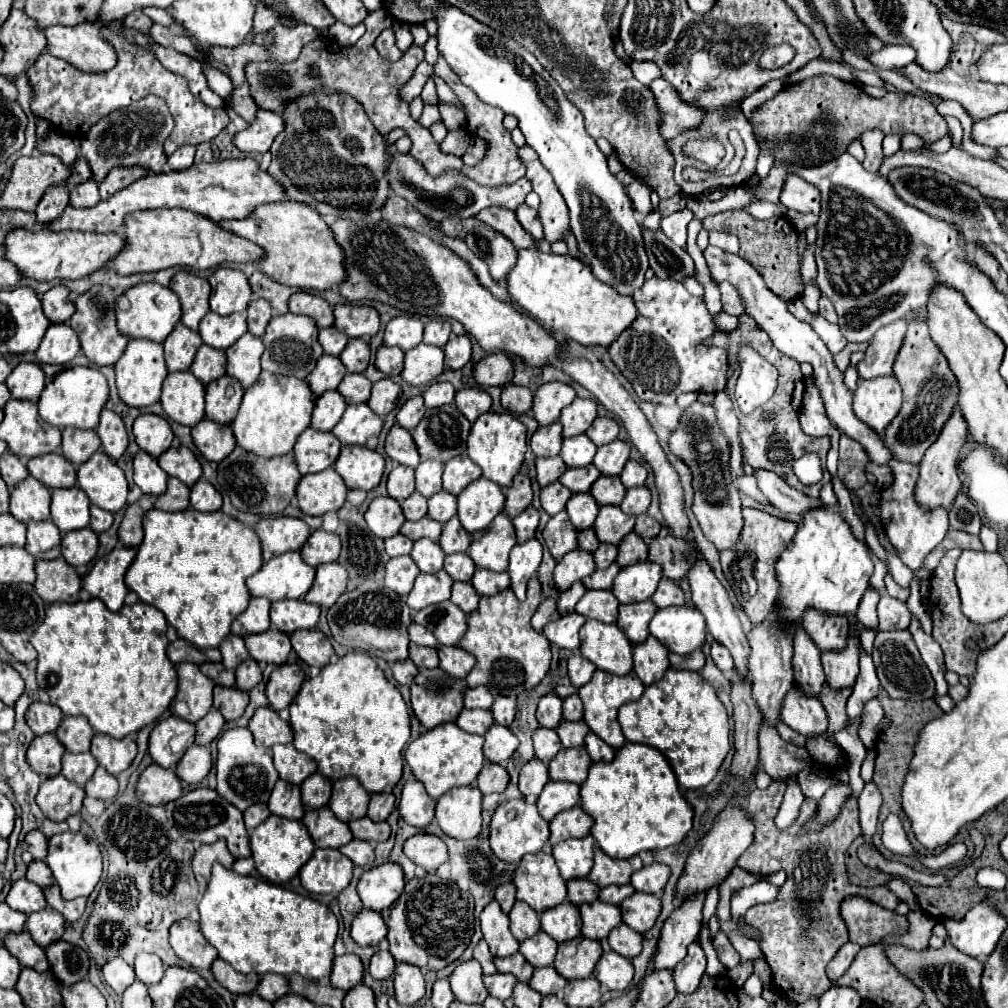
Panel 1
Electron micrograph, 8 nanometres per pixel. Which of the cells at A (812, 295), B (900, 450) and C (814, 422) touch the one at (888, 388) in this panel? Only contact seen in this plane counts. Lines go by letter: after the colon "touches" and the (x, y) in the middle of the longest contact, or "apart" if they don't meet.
A: apart
B: touches (901, 403)
C: apart

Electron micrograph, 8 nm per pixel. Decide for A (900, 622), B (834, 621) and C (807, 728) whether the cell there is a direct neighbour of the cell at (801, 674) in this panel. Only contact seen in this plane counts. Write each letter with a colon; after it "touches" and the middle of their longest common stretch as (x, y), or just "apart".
A: apart
B: touches (811, 638)
C: touches (804, 690)

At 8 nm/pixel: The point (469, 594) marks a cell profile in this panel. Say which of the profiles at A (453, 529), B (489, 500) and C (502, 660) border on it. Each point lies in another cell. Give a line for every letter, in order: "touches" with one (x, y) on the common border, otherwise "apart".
A: apart
B: apart
C: touches (477, 606)

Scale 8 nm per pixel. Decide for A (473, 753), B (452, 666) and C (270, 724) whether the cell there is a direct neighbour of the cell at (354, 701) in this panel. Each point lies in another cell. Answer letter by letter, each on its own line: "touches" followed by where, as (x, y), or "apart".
A: touches (404, 749)
B: apart
C: touches (291, 731)

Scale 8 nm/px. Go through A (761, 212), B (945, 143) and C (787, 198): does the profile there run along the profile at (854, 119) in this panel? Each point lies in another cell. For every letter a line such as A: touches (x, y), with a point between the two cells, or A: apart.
A: touches (770, 201)
B: touches (939, 139)
C: touches (783, 186)

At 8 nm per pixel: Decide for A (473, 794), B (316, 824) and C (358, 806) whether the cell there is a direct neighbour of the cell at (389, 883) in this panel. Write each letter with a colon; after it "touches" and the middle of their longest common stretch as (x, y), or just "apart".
A: apart
B: apart
C: apart

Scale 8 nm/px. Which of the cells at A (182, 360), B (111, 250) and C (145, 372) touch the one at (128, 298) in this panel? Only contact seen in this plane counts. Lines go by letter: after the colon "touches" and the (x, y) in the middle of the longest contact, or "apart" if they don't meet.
A: touches (170, 332)
B: apart
C: touches (147, 340)

